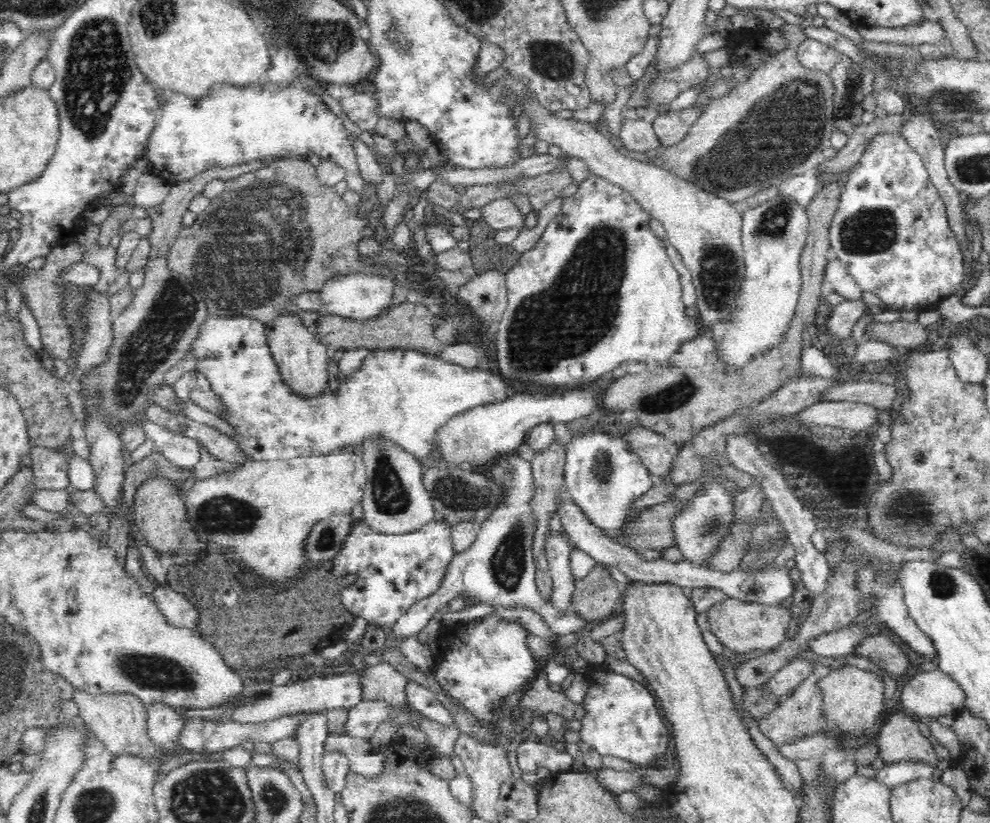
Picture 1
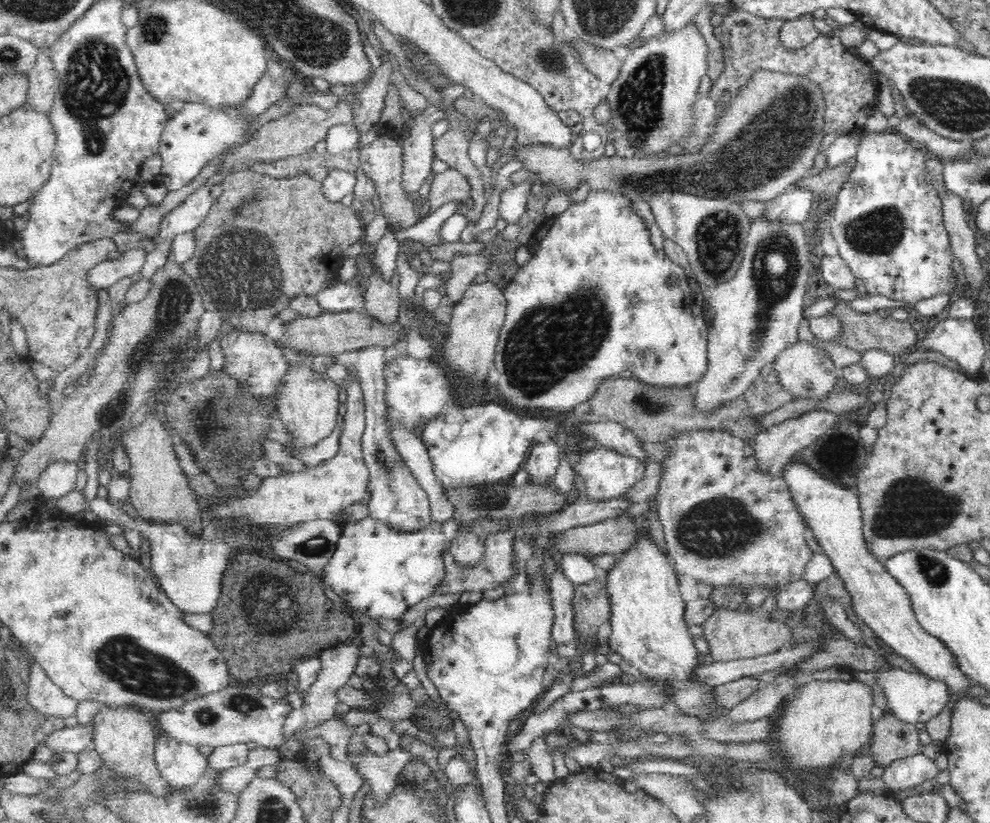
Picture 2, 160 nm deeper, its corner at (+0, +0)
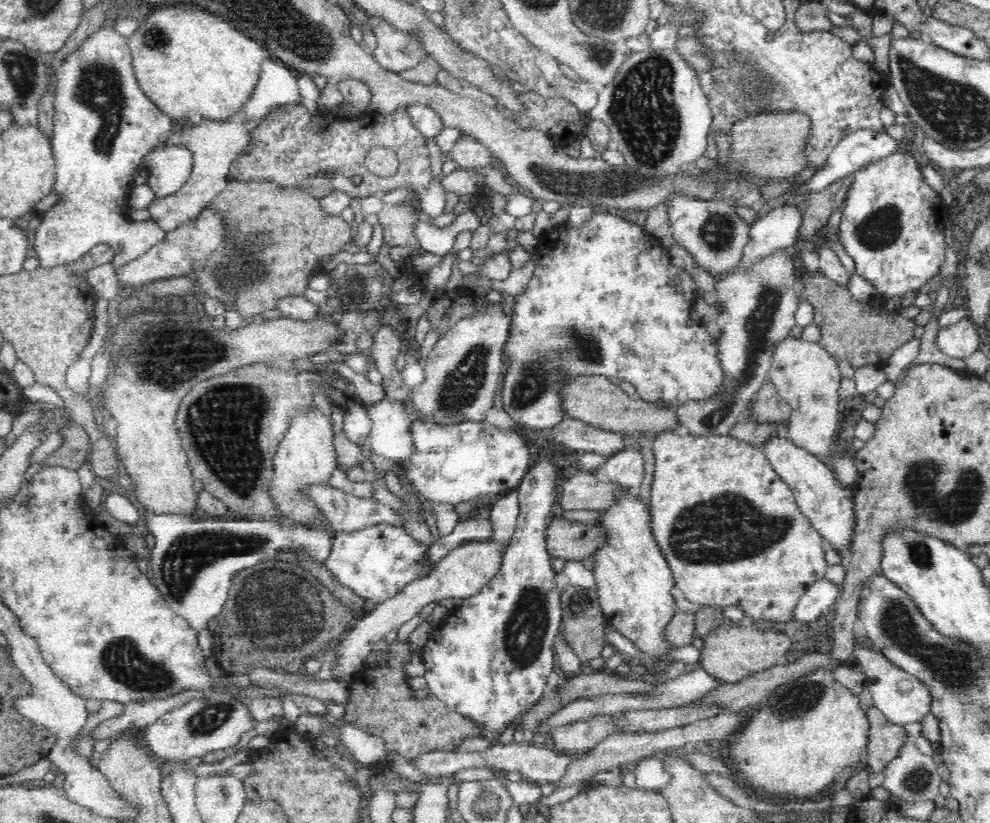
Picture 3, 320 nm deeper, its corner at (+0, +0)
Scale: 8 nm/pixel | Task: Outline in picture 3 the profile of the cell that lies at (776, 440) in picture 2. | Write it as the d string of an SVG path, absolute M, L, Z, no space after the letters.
M789 336L774 346L768 380L774 383L778 394L791 408L791 420L785 433L787 440L820 460L831 462L826 466L832 469L838 485L854 492L858 472L854 451L831 454L831 444L838 428L838 390L842 380L839 364L820 343Z

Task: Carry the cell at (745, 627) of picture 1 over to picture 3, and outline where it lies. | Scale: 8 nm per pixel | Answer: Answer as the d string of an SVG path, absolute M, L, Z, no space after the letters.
M721 625L703 640L704 649L699 663L701 668L715 680L724 684L738 684L758 672L777 665L781 657L786 657L791 648L790 638L782 632L757 630L756 628L738 628L736 625Z

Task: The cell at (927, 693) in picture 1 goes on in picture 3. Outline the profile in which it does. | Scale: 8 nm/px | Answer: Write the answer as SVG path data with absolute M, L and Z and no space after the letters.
M857 642L853 655L856 655L858 661L862 663L867 688L874 700L874 706L882 711L889 723L904 726L910 722L920 722L930 712L930 703L933 702L930 690L912 674L897 668L880 652L870 650L866 645L864 648L858 648Z

